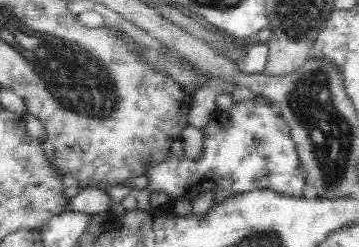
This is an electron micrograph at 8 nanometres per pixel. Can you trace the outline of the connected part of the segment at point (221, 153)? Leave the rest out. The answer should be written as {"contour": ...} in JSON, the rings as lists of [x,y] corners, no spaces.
{"contour":[[[257,96],[242,102],[234,102],[229,112],[216,110],[209,121],[202,129],[204,142],[200,158],[191,160],[186,155],[175,156],[169,153],[162,162],[149,164],[145,173],[148,179],[147,191],[150,191],[152,195],[155,191],[166,193],[169,201],[184,197],[187,201],[193,202],[197,195],[207,190],[214,193],[214,203],[221,203],[227,197],[253,190],[271,190],[293,197],[303,196],[303,186],[307,181],[303,179],[299,169],[299,156],[290,135],[290,127],[282,116],[271,108],[267,98]]]}

